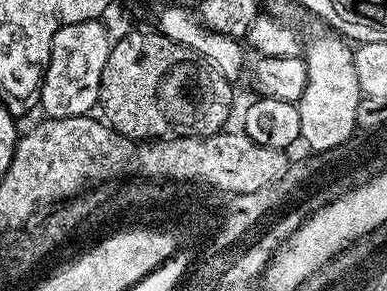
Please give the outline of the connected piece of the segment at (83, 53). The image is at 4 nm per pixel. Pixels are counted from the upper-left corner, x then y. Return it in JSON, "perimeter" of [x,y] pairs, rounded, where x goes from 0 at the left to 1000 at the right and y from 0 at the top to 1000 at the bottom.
{"perimeter":[[[256,65],[209,72],[199,86],[168,86],[137,127],[132,144],[132,192],[111,247],[111,292],[96,330],[98,351],[111,368],[111,395],[127,409],[158,402],[199,402],[248,378],[256,351],[256,296],[261,292],[261,237],[271,237],[271,210],[287,179],[289,124],[276,124],[276,107],[264,93]]]}

